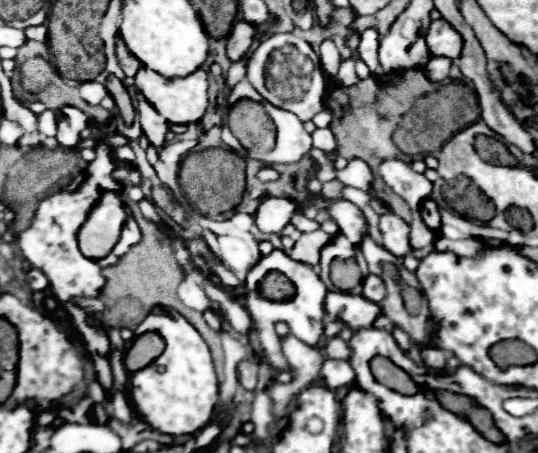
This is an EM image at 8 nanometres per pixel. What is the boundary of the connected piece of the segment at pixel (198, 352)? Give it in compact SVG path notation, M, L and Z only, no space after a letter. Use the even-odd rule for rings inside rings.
M152 312L134 332L148 330L158 332L164 338L166 350L148 368L130 375L130 400L144 422L148 422L154 430L172 436L196 434L212 420L214 406L218 402L218 380L210 350L198 330L180 314L170 316Z

